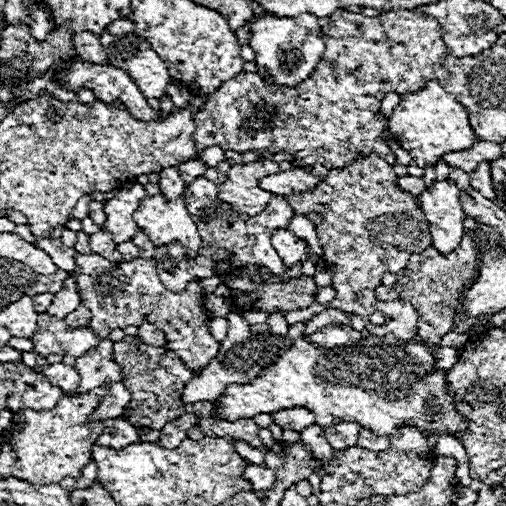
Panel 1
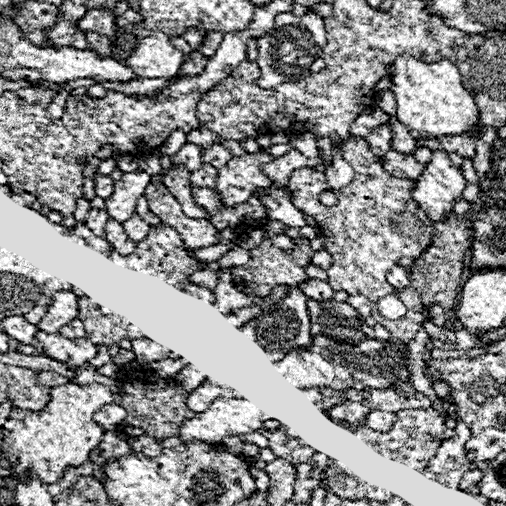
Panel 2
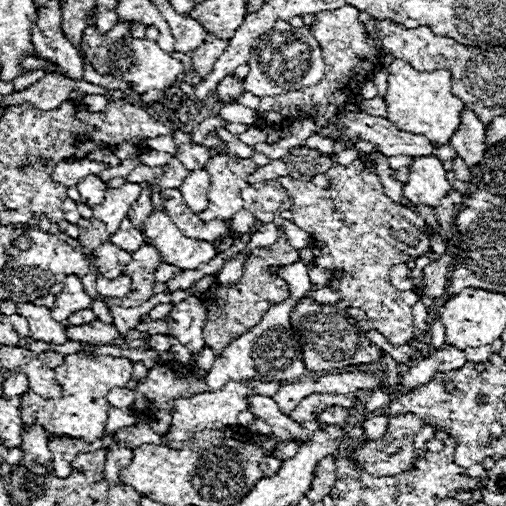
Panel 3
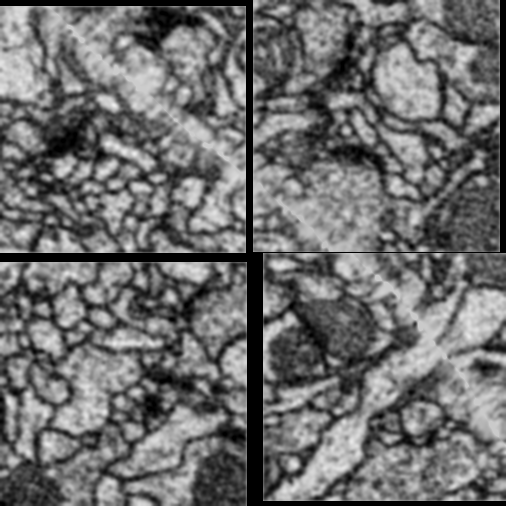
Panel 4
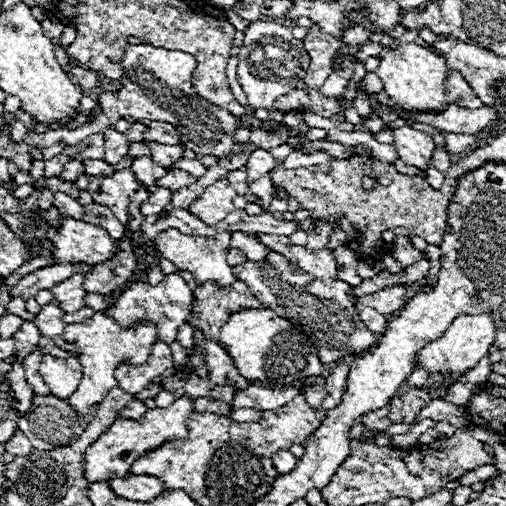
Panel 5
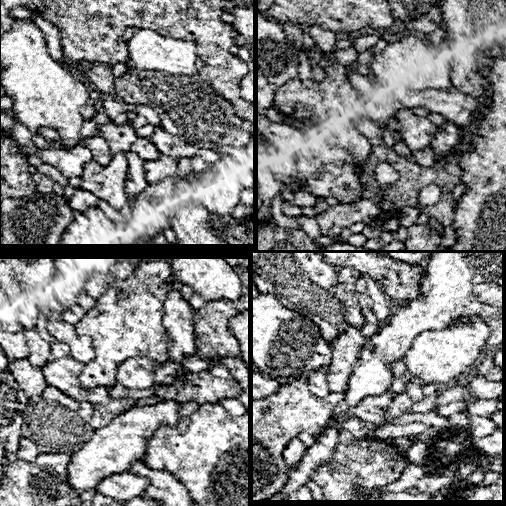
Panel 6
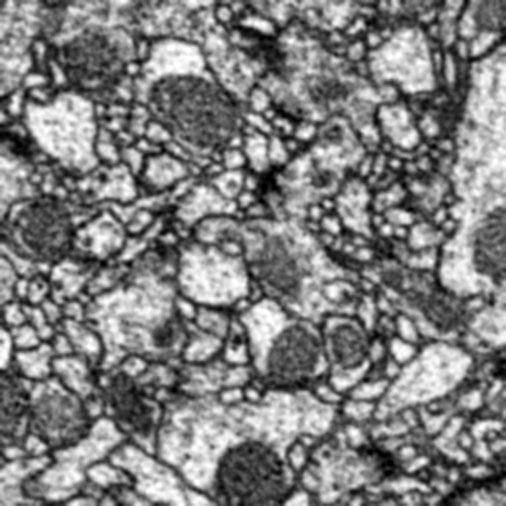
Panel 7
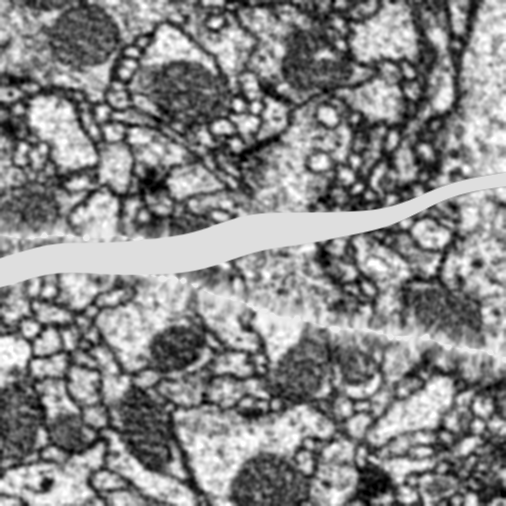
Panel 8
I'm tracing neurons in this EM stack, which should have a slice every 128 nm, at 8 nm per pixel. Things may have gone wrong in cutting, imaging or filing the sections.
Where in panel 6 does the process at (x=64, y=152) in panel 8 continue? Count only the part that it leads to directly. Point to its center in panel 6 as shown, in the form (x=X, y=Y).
(x=45, y=96)

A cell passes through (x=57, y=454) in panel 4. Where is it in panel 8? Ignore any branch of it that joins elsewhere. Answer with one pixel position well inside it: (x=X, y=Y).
(x=63, y=418)

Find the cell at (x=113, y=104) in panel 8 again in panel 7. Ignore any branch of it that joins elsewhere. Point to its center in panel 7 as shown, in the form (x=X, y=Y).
(x=140, y=117)

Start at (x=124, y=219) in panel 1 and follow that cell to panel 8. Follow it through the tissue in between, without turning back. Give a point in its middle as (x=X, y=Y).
(x=116, y=169)

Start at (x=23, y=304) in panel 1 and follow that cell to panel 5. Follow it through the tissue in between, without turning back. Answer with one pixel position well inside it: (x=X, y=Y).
(x=49, y=320)

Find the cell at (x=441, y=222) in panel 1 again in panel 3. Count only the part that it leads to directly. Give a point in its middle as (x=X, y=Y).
(x=429, y=182)

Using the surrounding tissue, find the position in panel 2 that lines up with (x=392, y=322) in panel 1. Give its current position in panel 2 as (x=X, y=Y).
(x=398, y=312)

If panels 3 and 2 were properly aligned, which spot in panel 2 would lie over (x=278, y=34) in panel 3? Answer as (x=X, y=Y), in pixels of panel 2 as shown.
(x=284, y=25)

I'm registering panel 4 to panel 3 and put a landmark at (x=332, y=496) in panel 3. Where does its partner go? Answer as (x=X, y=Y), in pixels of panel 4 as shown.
(x=346, y=495)

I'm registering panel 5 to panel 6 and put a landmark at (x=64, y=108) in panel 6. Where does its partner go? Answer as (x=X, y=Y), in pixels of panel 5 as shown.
(x=69, y=115)

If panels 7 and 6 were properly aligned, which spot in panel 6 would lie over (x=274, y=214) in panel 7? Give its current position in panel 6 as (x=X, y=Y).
(x=284, y=208)

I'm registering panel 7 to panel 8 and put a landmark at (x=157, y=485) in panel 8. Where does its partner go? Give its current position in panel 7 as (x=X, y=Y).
(x=147, y=468)

